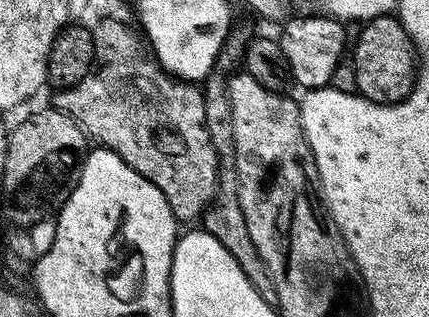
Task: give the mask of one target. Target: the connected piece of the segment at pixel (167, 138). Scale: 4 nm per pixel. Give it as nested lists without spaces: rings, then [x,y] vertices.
[[[103,18],[93,26],[95,65],[76,86],[56,93],[59,95],[53,102],[54,109],[69,115],[92,143],[104,150],[112,150],[129,164],[129,168],[145,176],[149,184],[161,188],[161,196],[165,196],[176,223],[202,219],[219,188],[219,158],[206,131],[203,91],[194,82],[182,82],[172,76],[155,59],[146,37],[135,30],[130,30],[119,18]]]

